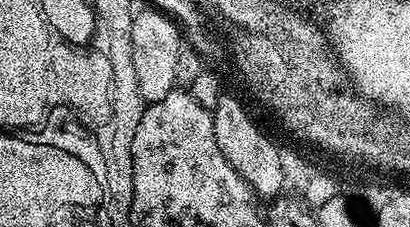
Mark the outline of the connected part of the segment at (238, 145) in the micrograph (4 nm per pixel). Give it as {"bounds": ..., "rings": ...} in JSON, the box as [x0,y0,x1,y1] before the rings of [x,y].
{"bounds":[212,93,284,201],"rings":[[[225,93],[212,111],[214,121],[214,137],[218,141],[218,149],[222,149],[222,157],[230,161],[230,165],[241,175],[256,192],[261,200],[272,201],[284,189],[284,157],[279,146],[272,144],[272,139],[255,119],[248,114],[247,107],[235,94]]]}

